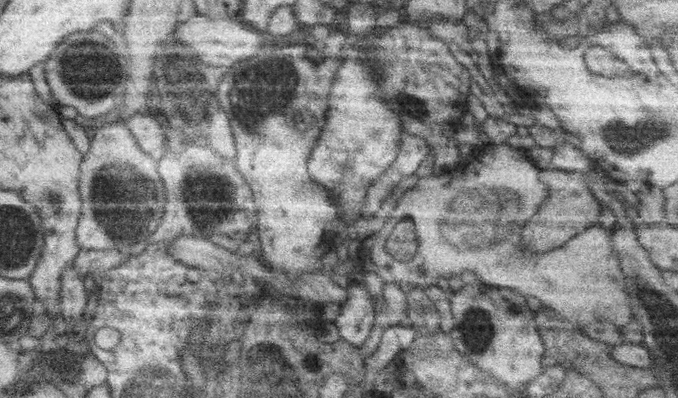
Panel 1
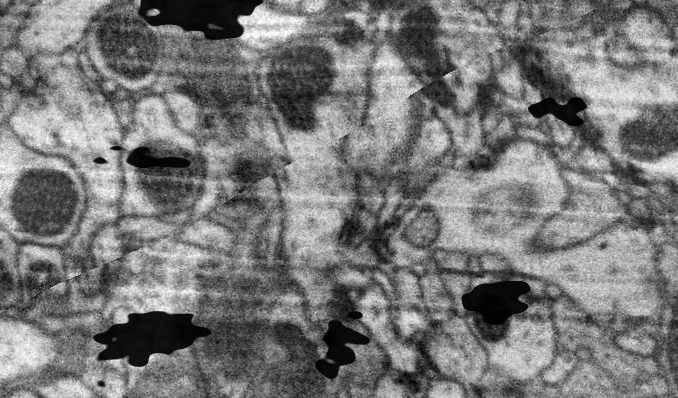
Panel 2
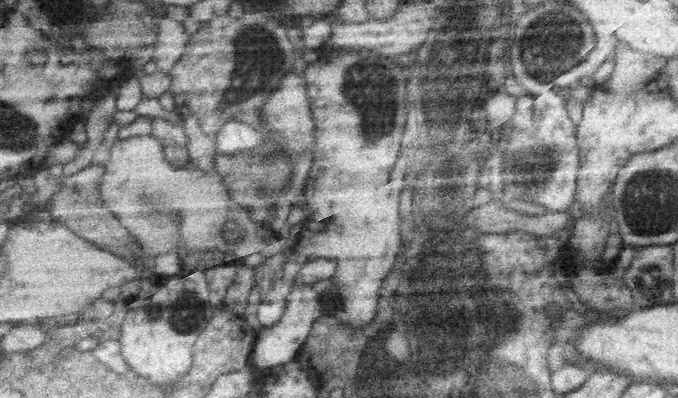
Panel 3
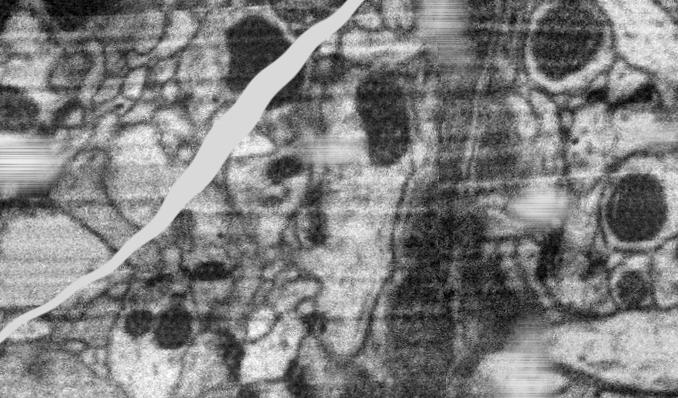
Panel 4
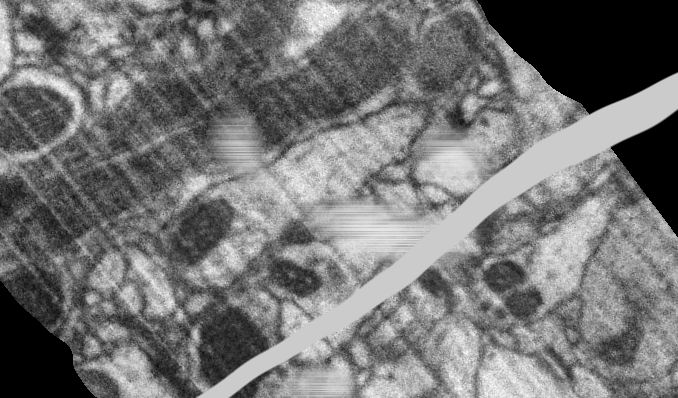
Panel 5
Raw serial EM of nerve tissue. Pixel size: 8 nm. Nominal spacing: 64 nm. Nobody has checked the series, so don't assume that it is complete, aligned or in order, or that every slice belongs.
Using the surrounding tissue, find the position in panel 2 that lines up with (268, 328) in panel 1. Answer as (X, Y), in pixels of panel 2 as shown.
(285, 309)

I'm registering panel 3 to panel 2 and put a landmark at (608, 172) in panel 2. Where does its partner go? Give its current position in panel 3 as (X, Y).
(54, 165)

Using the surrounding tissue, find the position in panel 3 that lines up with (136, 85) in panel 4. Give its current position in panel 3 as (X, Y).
(135, 96)

